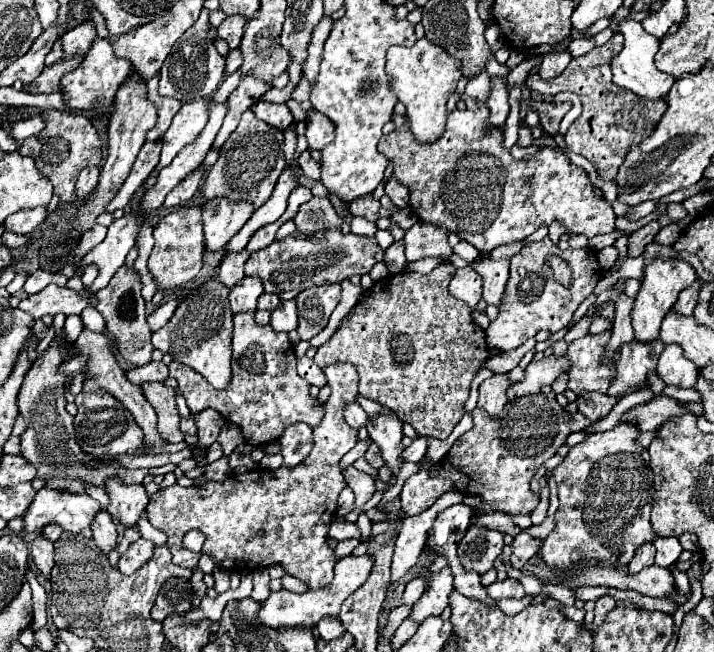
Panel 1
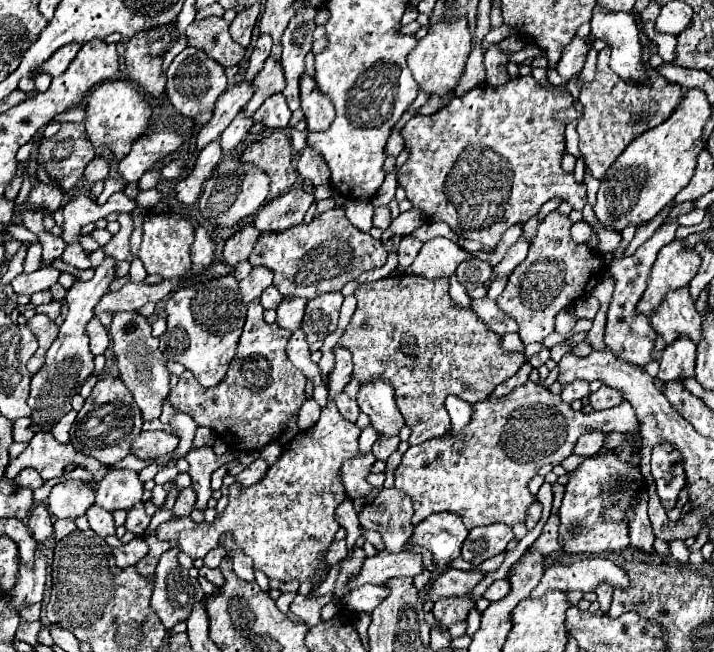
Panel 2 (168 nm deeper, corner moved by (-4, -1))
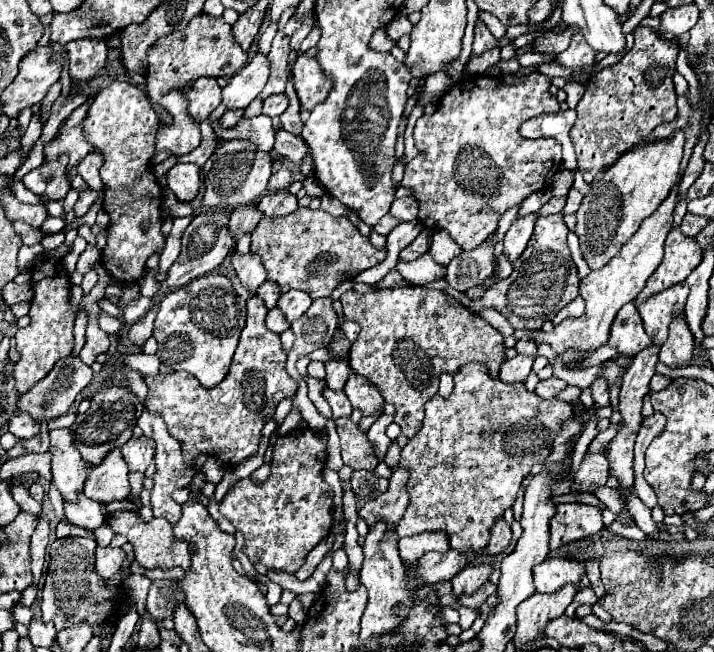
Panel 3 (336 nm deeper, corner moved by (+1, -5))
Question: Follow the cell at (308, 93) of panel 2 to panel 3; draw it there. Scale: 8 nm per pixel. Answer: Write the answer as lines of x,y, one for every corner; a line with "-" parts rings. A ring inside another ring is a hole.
299,53
291,73
293,73
293,83
303,109
311,111
317,103
321,103
327,97
329,89
333,87
333,83
325,79
325,73
317,65
317,59
307,57
305,53

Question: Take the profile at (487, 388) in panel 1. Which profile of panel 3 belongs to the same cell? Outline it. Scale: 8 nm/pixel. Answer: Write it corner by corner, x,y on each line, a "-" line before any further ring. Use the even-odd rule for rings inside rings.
517,355
517,357
509,359
509,361
505,361
501,365
501,369
499,369
501,381
507,381
507,383
523,381
531,373
533,361
535,361
535,357
527,357
527,355

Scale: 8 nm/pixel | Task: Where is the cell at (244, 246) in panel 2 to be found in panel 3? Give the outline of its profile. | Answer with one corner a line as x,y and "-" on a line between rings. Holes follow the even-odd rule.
241,205
241,209
235,209
229,221
229,231
235,239
241,239
245,233
253,233
257,223
261,221
263,213
257,209
257,205

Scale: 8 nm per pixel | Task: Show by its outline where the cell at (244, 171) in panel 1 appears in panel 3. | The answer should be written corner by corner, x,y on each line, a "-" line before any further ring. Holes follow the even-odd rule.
275,161
273,175
269,179
269,187
267,189
269,191
281,191
281,189
287,189
289,183
291,183
291,171
285,165
281,165
279,161

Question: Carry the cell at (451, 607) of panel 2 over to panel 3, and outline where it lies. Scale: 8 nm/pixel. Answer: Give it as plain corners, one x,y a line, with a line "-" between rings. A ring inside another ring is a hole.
483,563
483,565
469,565
467,569
463,569
451,583
453,583
453,595
459,597
463,593
473,593
477,591
483,583
489,581
489,575
493,573
493,565
491,563

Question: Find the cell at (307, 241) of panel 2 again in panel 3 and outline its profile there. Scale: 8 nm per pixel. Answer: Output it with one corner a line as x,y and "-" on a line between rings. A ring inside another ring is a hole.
299,207
297,213
287,215
287,217
263,217
257,225
257,229
253,231
253,243
251,243
251,251
257,253
263,259
263,265
267,269
267,279
277,283
281,287
281,291
289,291
289,289
301,289
305,293
309,293
313,299
319,297
331,297
331,291
347,279
357,277
361,271
379,265
385,255
387,249
377,249
369,243
367,237
363,237
357,227
347,219
347,217
333,217
329,213
325,213
323,209
311,211
309,207

